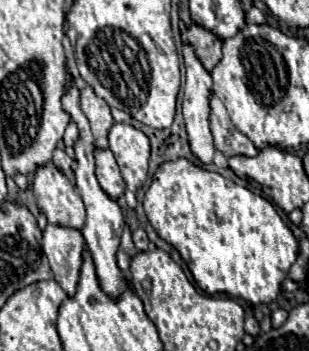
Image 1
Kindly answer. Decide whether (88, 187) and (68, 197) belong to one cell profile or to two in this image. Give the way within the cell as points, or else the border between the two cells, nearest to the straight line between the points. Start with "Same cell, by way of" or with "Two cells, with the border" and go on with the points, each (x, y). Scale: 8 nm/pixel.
Two cells, with the border (75, 184), (77, 191), (80, 193), (80, 196), (82, 197), (82, 200), (85, 204), (85, 222), (81, 230)

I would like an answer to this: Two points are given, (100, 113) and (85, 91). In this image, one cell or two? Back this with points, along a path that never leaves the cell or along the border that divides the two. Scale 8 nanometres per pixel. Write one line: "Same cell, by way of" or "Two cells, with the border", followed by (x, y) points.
Same cell, by way of (95, 103)

